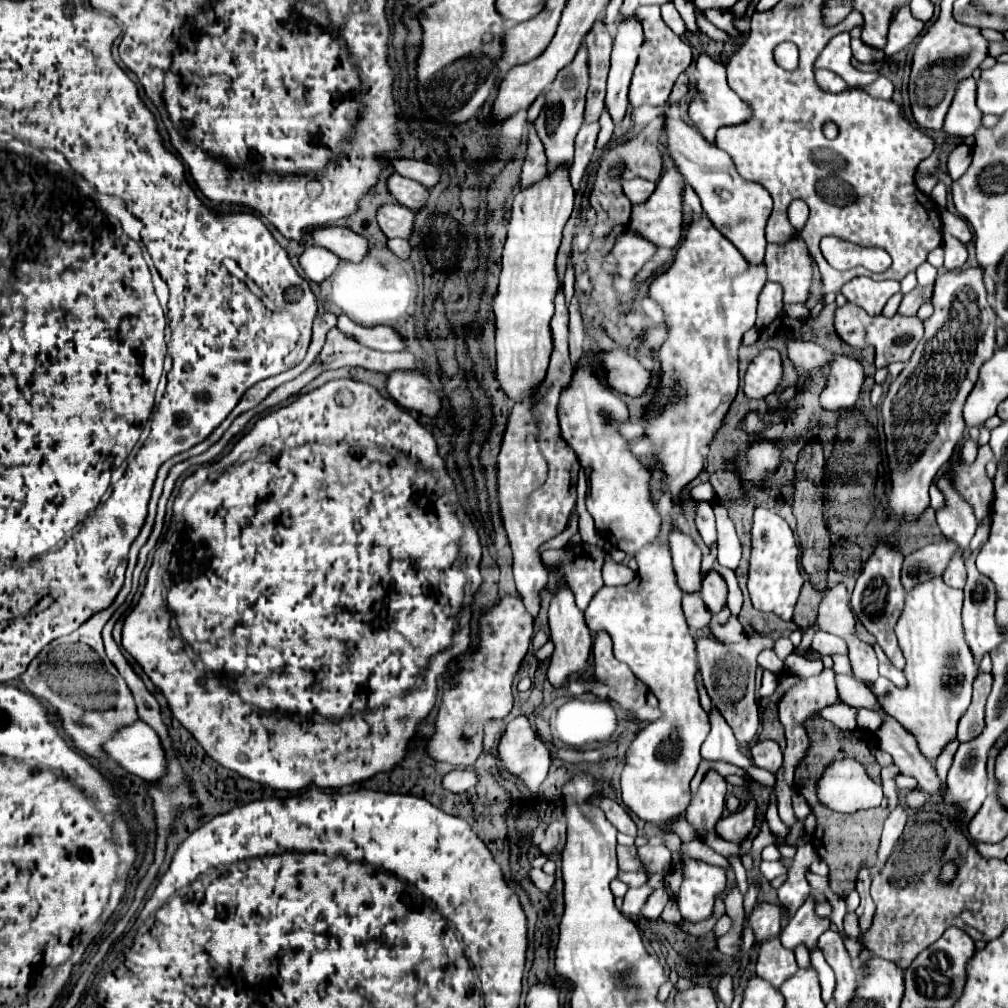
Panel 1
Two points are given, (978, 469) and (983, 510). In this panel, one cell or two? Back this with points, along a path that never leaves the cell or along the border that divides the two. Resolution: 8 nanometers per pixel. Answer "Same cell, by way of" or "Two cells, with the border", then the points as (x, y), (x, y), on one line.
Same cell, by way of (984, 502)

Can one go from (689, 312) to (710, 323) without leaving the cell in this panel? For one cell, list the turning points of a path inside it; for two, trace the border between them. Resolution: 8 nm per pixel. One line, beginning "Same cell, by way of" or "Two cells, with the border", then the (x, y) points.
Same cell, by way of (708, 305)

